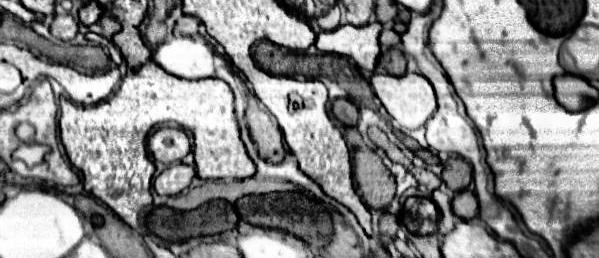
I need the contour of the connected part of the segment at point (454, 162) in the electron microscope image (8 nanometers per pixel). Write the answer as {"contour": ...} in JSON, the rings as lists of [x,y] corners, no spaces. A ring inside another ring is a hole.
{"contour":[[[450,157],[446,161],[446,169],[442,173],[442,181],[448,185],[448,189],[452,189],[454,193],[466,189],[472,181],[472,167],[464,161],[464,159],[456,159]]]}

